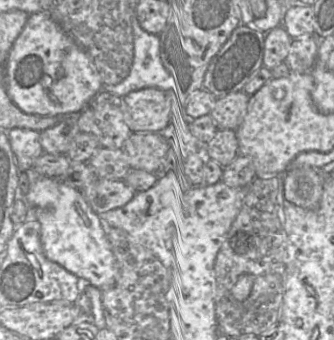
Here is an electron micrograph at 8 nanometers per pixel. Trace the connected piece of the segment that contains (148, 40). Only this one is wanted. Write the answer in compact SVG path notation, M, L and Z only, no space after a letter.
M134 22L134 61L131 71L122 82L114 85L105 85L104 90L123 97L134 90L148 87L158 88L165 92L176 92L179 96L174 77L162 63L159 36L141 29L137 22Z

